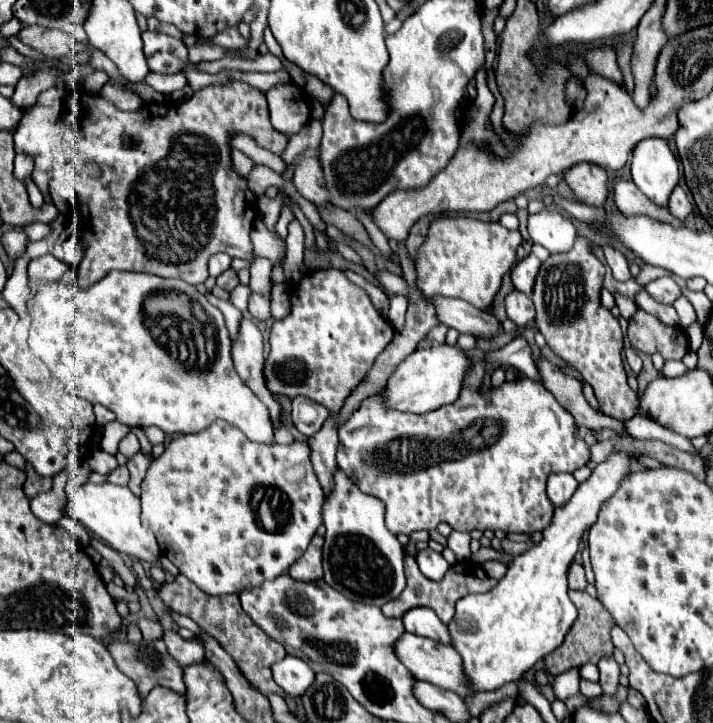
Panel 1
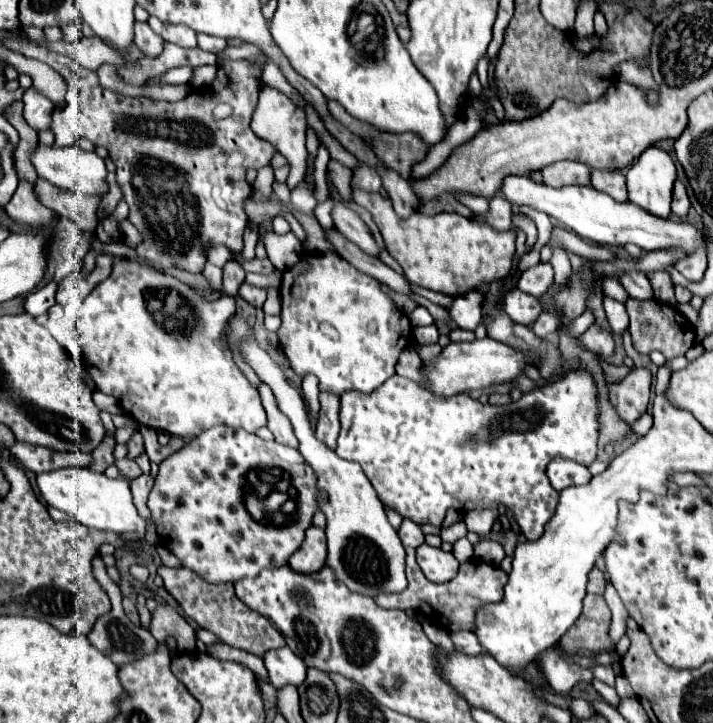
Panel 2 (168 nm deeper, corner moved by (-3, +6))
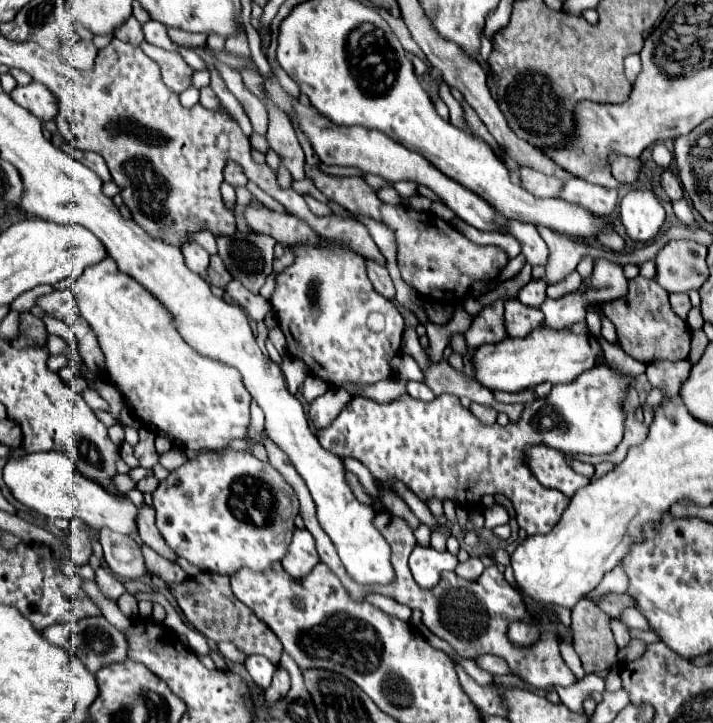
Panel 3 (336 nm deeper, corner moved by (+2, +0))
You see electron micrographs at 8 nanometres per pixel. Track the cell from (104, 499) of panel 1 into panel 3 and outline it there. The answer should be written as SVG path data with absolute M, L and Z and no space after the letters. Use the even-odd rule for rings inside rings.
M47 451L47 453L31 453L19 461L9 461L3 471L3 479L17 501L35 509L37 513L49 519L81 519L83 523L91 525L93 529L111 529L123 535L133 535L137 531L135 515L137 507L127 495L111 495L105 487L87 479L79 473L73 461L61 451Z

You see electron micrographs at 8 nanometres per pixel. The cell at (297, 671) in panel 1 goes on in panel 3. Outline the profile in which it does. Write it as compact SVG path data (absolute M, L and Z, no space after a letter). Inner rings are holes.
M261 655L247 657L245 659L245 667L247 667L251 679L255 681L255 685L259 685L263 689L267 689L271 685L271 679L273 679L273 675L277 671L277 665L267 661L267 659L263 659Z

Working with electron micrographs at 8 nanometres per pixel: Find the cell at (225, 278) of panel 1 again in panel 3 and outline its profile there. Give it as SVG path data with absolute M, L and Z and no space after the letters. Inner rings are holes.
M213 255L211 257L211 265L209 265L209 271L207 271L207 281L225 289L227 283L231 281L231 275L223 263L223 259L219 259L219 255Z

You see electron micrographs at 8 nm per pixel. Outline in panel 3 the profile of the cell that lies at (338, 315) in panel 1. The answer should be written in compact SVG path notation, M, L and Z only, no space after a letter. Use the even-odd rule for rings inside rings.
M329 239L325 241L323 247L313 245L295 247L293 265L285 267L277 275L271 305L273 311L277 313L279 327L287 337L287 351L293 357L305 361L309 373L323 379L327 385L331 387L345 387L347 383L373 385L393 375L391 359L401 349L401 333L405 323L397 307L389 299L383 299L383 295L379 295L373 289L361 255Z

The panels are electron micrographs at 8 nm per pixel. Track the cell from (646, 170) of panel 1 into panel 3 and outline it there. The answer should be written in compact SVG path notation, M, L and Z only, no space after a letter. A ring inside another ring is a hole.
M633 189L621 199L619 217L631 239L649 241L665 223L665 209L651 189Z

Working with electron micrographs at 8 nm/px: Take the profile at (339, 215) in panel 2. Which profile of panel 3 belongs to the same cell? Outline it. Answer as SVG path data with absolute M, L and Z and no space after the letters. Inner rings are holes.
M365 257L365 263L367 263L367 275L369 275L369 279L371 279L375 291L381 293L381 295L387 297L387 299L393 299L393 297L395 297L395 287L393 287L393 281L391 281L391 277L389 277L387 267L379 265L377 261L373 261L373 259L369 259L369 257Z

